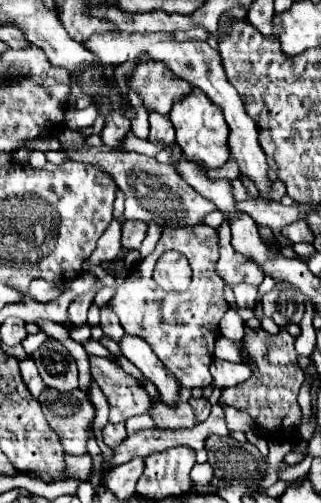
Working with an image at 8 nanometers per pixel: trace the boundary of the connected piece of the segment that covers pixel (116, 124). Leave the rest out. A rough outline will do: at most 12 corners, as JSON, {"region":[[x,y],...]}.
{"region":[[119,113],[105,117],[103,143],[117,147],[131,123]]}

